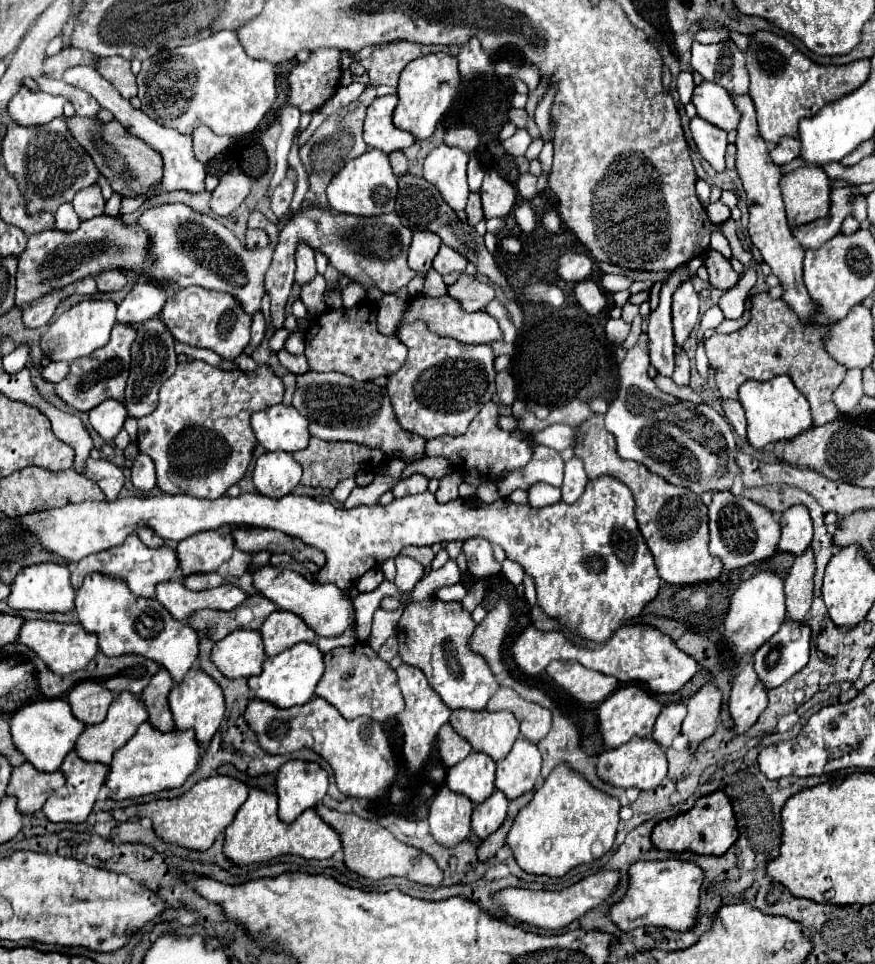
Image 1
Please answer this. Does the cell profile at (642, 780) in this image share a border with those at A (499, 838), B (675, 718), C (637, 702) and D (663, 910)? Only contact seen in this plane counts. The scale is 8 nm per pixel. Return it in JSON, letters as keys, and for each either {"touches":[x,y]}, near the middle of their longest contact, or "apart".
{"A":"apart","B":{"touches":[656,743]},"C":{"touches":[631,739]},"D":"apart"}

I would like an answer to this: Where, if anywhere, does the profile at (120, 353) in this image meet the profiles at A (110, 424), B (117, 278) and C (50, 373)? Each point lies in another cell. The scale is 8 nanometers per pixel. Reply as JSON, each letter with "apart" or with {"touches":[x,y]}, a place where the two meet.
{"A":{"touches":[106,400]},"B":"apart","C":{"touches":[66,376]}}

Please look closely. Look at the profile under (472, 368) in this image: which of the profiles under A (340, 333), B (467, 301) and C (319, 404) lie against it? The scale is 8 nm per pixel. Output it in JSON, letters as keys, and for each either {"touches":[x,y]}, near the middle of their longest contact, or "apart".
{"A":{"touches":[391,335]},"B":"apart","C":{"touches":[397,417]}}

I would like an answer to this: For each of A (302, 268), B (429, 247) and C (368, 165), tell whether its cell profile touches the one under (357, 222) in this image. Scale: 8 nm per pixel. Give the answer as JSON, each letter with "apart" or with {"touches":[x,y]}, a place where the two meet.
{"A":{"touches":[295,255]},"B":{"touches":[407,255]},"C":{"touches":[359,214]}}

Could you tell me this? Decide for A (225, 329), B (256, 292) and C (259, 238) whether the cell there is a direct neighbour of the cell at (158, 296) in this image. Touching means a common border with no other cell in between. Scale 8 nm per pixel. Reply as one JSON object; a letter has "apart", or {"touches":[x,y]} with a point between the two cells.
{"A":{"touches":[164,304]},"B":{"touches":[148,279]},"C":"apart"}

